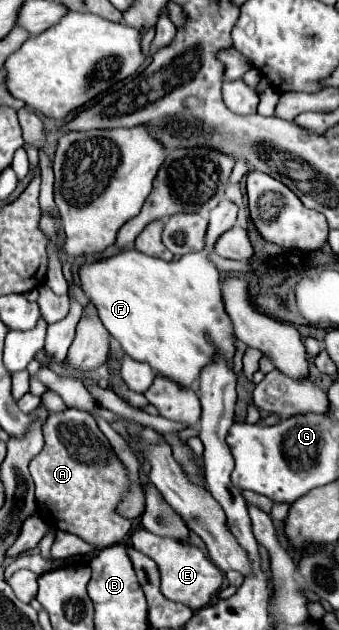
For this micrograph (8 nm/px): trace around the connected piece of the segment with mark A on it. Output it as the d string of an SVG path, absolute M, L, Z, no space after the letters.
M66 409L48 417L44 423L44 449L30 461L30 475L36 485L38 515L44 517L50 527L60 531L74 529L68 533L84 541L88 541L96 529L96 541L90 543L98 549L116 545L128 535L132 521L118 515L116 507L130 491L132 481L90 413Z

